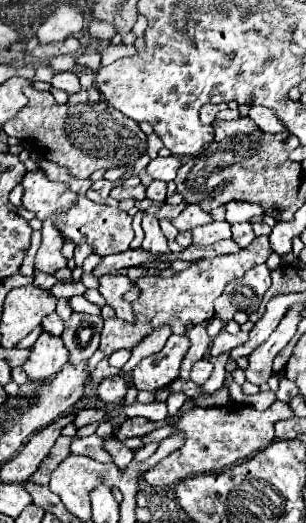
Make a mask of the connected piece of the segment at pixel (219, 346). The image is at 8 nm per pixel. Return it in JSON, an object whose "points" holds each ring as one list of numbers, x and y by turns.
{"points":[[221,330,219,336,213,340,213,344,211,344,211,348,209,348,209,354,211,354,211,356,219,356,219,354,223,354,223,352,233,350,235,346,239,346,239,344,243,344,243,342,247,342,247,332,239,332,237,336,231,336,229,332]]}

